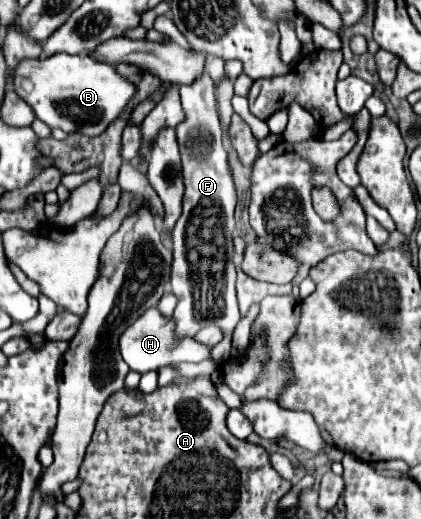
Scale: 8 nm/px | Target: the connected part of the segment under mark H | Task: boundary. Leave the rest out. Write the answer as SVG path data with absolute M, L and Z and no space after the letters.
M150 308L142 314L122 336L120 336L120 352L124 352L124 362L134 372L148 372L158 370L160 366L168 366L174 362L202 362L210 358L210 350L192 338L176 340L174 338L174 322L160 316L156 308Z

